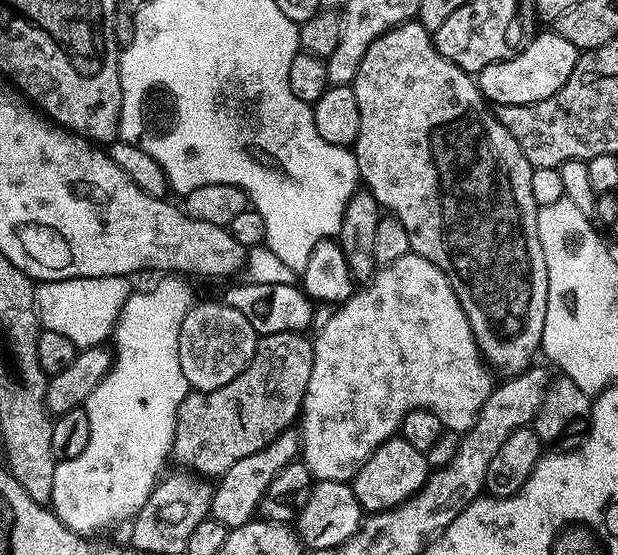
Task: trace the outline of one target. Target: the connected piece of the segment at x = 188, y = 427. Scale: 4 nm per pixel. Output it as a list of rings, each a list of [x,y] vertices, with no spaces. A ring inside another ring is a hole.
[[[304,333],[263,335],[259,338],[253,359],[232,382],[209,393],[189,391],[178,407],[171,460],[205,479],[219,479],[234,467],[234,463],[238,463],[238,459],[246,459],[262,451],[282,430],[289,428],[300,416],[306,387],[310,383],[312,341],[306,338]]]

